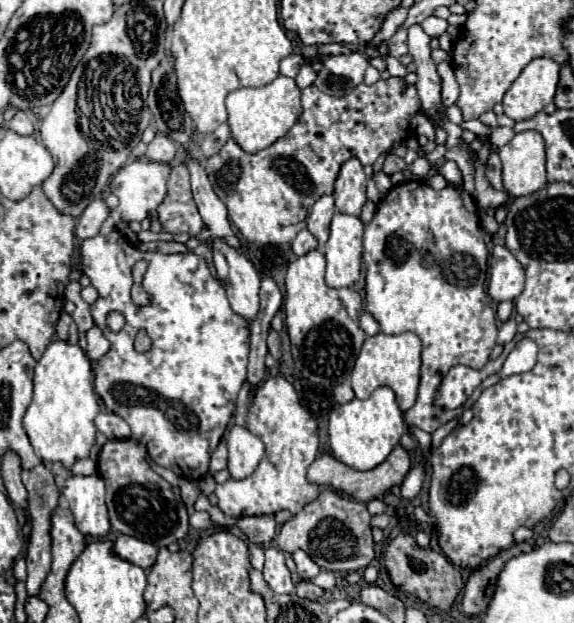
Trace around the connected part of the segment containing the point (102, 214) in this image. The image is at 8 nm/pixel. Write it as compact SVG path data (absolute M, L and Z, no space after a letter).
M92 200L86 210L80 214L78 222L76 222L76 238L84 240L84 238L92 238L98 234L102 222L108 218L108 208L104 204L104 200Z

